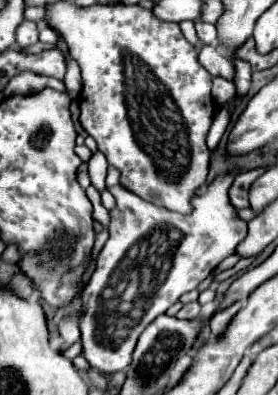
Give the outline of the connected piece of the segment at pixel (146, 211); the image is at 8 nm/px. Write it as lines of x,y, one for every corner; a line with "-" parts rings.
238,172
218,174
208,188
206,194
198,194
192,198
194,214
174,214
162,210
140,196
128,192
122,186
108,188
116,198
116,208
110,212
110,238
96,258
96,270
90,278
90,306
86,306
86,318
80,322
82,330
82,346
84,358
98,372
120,372
132,362
132,352
136,348
138,336
144,328
160,314
164,314
174,302
180,300
182,294
198,288
198,284
210,276
210,272
246,238
248,224
238,216
236,206
232,206
228,190

